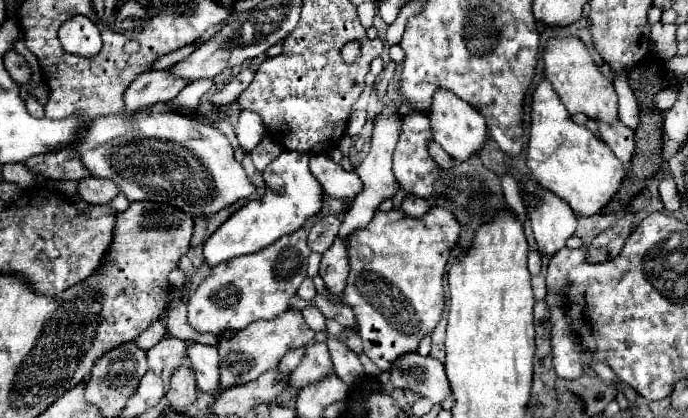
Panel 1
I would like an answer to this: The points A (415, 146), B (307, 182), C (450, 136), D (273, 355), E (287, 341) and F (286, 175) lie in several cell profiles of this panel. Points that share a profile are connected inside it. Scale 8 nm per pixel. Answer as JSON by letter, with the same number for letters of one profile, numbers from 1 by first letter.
{"A":1,"B":2,"C":3,"D":4,"E":4,"F":2}

